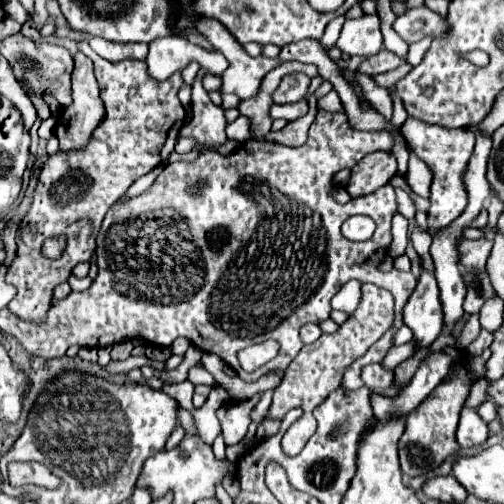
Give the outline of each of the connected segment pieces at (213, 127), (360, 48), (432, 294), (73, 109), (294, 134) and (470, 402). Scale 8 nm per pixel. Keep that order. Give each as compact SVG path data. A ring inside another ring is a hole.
M202 68L198 70L194 84L192 84L192 118L186 124L186 128L182 128L182 134L192 134L200 144L222 144L226 142L226 118L224 118L224 110L214 106L208 92L202 86L202 78L208 72Z
M378 14L346 20L336 46L348 56L368 58L368 56L378 54L384 48Z
M422 272L402 314L404 324L412 330L412 342L416 344L416 350L430 346L442 328L442 306L434 274Z
M76 54L74 56L74 72L72 72L72 104L66 106L56 122L56 136L60 140L60 150L62 152L70 152L70 150L84 150L94 134L94 130L102 124L106 110L104 110L104 102L100 96L100 86L96 82L94 76L94 66L90 62L90 58L86 58L84 54Z
M314 94L309 97L309 110L306 116L286 124L280 132L270 132L268 134L268 140L270 142L278 142L278 144L284 144L284 146L300 146L306 142L306 136L308 136L308 128L314 120L314 114L316 114L317 98Z
M480 378L480 380L474 382L474 386L472 386L472 390L470 390L470 396L468 396L468 400L466 400L466 406L478 408L478 406L486 400L486 382L488 382L488 380L484 380L484 378Z

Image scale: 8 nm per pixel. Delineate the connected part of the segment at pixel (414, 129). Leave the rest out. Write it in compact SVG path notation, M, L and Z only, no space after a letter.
M408 118L402 124L402 136L412 146L412 150L430 166L432 170L432 188L430 188L430 210L428 210L428 226L430 228L446 228L450 226L466 208L466 188L464 188L464 172L474 150L474 132L470 128L444 128L438 124L426 124L418 118Z

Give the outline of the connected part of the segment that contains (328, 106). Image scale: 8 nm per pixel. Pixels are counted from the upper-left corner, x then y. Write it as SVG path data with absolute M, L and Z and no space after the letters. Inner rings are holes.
M332 90L332 92L328 92L326 96L322 96L322 98L318 100L318 106L324 108L324 110L342 110L342 102L340 102L340 98L338 98L338 92Z

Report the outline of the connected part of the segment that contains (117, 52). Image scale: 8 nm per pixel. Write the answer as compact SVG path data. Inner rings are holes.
M92 38L90 46L96 54L100 54L102 58L110 60L110 62L118 62L118 60L126 60L126 58L136 58L136 60L144 60L148 54L148 44L118 44L118 42L106 42L102 38Z

